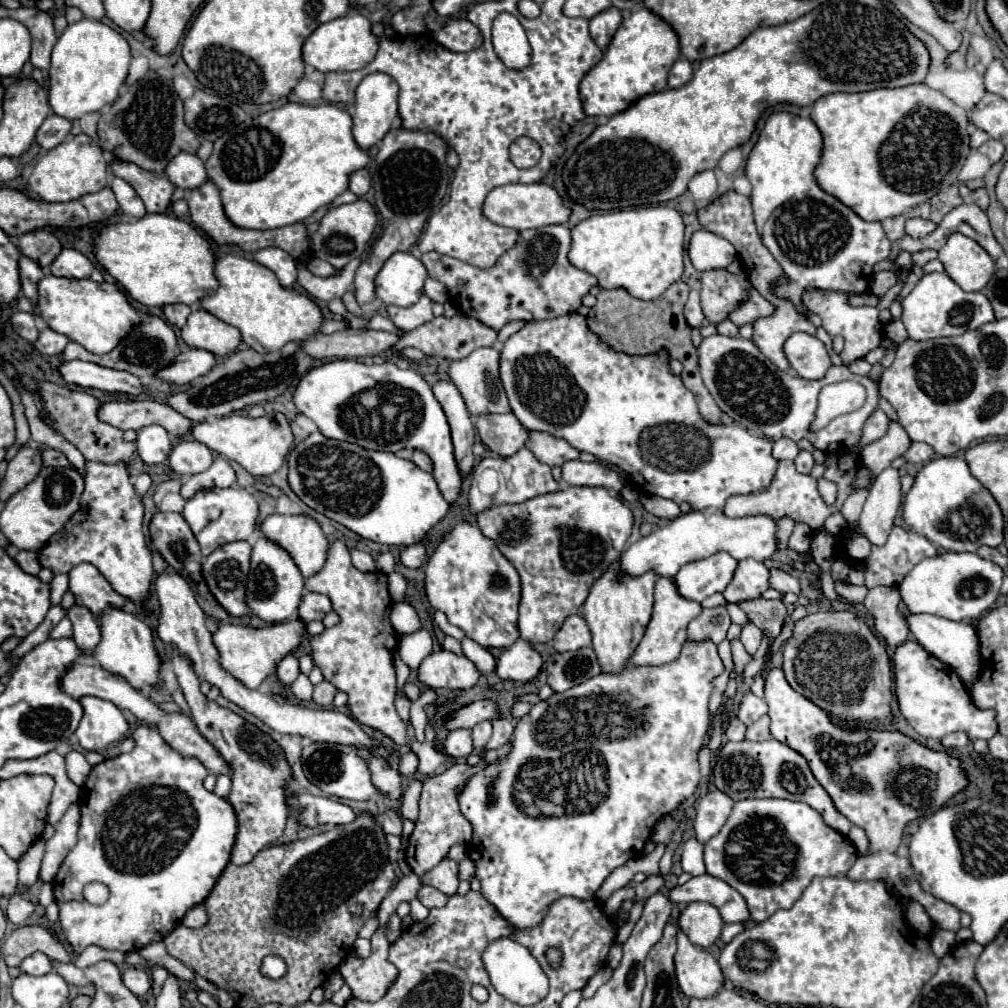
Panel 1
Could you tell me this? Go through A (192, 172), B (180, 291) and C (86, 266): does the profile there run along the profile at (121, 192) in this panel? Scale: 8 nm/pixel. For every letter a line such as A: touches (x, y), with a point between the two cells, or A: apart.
A: apart
B: touches (138, 218)
C: apart

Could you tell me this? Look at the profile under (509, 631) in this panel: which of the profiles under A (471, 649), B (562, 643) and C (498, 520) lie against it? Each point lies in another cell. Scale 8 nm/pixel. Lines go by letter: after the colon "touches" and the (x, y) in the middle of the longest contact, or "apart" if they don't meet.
A: touches (478, 642)
B: apart
C: touches (515, 570)

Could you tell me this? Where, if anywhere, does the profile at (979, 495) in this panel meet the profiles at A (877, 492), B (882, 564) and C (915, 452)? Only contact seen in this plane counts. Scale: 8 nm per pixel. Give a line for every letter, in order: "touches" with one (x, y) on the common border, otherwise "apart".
A: touches (901, 505)
B: touches (922, 536)
C: touches (927, 461)

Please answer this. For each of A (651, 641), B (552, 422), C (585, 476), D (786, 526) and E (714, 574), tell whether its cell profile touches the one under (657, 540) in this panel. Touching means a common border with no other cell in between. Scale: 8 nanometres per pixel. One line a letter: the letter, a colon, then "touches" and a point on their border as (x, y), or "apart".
A: touches (664, 576)
B: touches (707, 509)
C: apart
D: touches (777, 535)
E: touches (705, 558)

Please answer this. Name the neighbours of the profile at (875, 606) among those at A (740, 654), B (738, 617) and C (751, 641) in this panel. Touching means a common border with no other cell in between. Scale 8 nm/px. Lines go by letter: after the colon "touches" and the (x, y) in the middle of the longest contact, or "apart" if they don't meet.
A: apart
B: apart
C: apart

